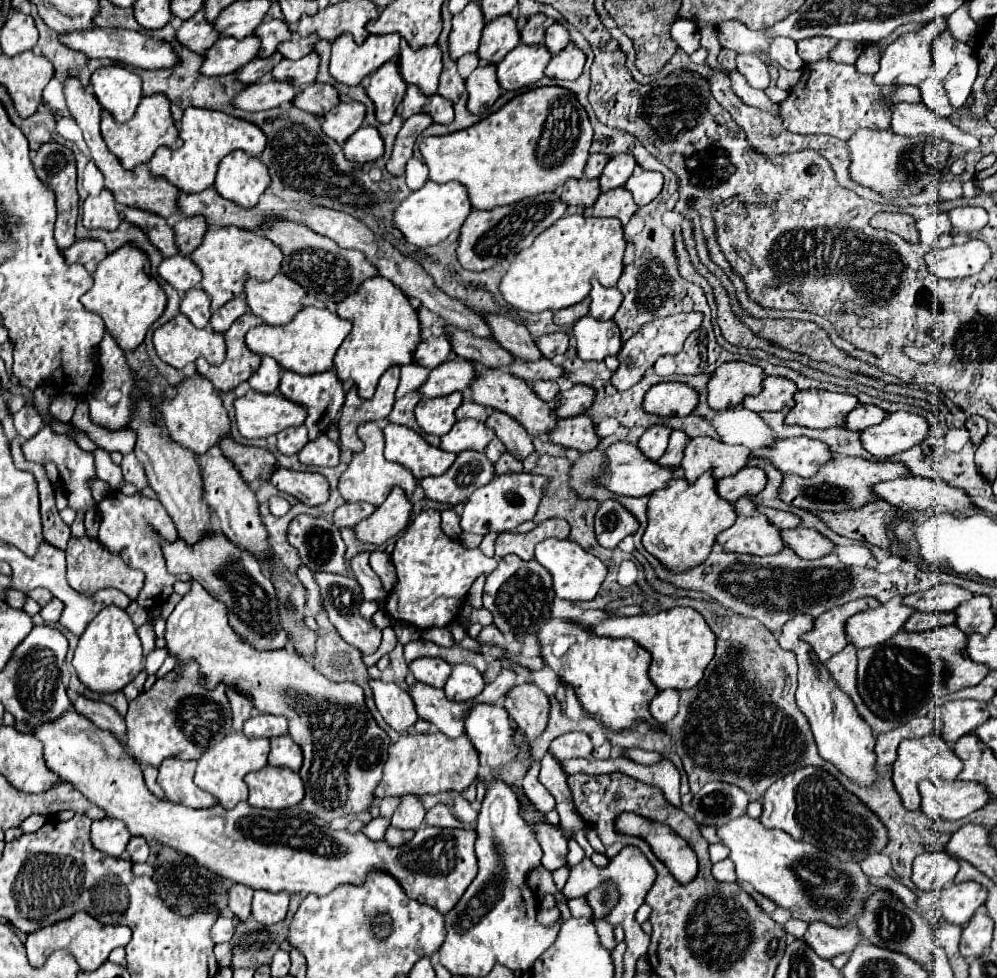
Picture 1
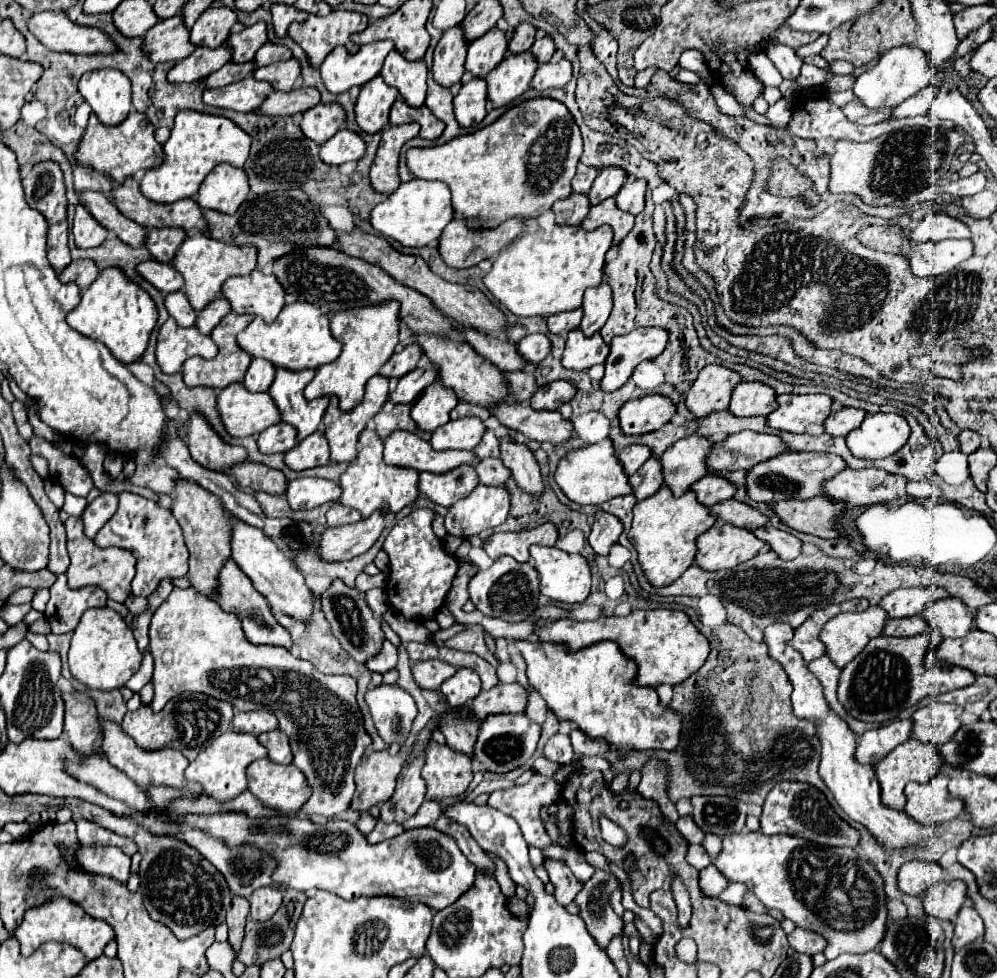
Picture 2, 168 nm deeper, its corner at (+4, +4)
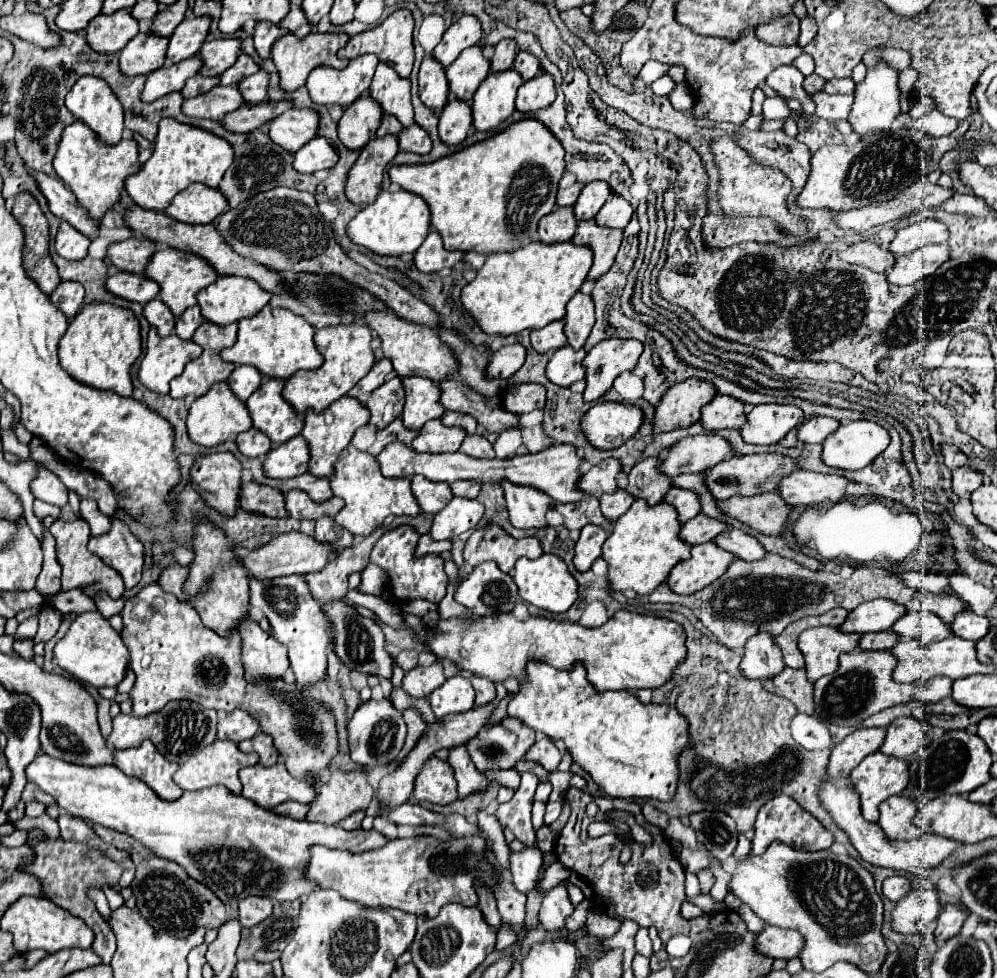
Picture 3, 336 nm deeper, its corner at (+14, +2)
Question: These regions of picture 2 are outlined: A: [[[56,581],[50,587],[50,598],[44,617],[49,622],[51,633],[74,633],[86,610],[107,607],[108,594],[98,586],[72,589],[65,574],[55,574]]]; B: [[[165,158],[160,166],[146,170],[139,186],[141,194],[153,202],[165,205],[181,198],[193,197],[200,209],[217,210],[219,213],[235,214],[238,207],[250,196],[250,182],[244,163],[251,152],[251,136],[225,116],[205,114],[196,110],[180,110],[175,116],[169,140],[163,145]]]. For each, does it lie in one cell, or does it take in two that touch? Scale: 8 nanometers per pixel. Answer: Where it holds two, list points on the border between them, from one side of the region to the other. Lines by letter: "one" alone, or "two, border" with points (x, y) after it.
A: one
B: two, border (243, 167), (236, 166), (228, 161), (219, 163), (201, 182), (194, 198)

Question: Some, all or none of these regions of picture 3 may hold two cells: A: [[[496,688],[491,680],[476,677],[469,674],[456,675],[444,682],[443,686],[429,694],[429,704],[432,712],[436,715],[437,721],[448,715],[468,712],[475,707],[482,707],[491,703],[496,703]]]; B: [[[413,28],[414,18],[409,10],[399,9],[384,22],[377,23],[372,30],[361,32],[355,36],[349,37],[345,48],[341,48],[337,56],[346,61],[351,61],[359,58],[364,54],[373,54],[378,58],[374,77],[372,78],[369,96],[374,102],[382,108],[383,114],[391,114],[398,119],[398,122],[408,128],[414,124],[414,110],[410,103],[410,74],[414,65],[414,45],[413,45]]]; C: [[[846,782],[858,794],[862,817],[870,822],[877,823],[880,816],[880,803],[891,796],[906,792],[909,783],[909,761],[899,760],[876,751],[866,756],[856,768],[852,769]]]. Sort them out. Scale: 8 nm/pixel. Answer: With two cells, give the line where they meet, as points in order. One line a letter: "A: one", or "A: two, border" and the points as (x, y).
A: two, border (466, 674), (474, 691), (475, 706)
B: two, border (379, 62), (387, 63), (401, 77), (407, 79)
C: one

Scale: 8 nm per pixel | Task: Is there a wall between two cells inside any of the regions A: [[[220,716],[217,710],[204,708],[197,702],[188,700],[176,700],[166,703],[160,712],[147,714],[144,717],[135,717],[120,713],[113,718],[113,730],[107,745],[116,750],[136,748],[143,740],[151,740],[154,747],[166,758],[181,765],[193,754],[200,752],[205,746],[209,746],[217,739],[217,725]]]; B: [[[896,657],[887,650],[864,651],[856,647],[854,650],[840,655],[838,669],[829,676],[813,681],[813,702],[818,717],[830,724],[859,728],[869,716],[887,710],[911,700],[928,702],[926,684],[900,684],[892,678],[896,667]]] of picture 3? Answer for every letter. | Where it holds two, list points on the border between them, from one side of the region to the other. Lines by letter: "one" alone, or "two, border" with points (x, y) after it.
A: one
B: one

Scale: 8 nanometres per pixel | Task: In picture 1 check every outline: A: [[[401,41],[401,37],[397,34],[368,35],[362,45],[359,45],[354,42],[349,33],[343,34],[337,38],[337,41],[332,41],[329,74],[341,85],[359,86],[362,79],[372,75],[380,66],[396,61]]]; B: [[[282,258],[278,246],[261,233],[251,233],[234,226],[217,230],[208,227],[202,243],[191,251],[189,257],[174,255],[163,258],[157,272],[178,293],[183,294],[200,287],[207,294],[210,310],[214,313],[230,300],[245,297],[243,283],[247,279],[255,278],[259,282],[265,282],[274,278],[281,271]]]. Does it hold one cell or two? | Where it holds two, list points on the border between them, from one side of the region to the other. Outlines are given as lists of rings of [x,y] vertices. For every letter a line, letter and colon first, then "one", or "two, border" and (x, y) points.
A: one
B: two, border (189, 256), (190, 262), (198, 270), (198, 284), (200, 286)

